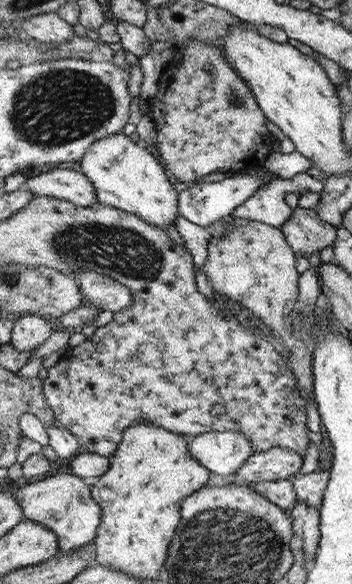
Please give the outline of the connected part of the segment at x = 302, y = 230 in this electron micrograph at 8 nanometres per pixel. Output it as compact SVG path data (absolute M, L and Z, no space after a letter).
M296 207L281 230L297 256L311 256L326 246L333 245L336 228L323 220L316 209Z

